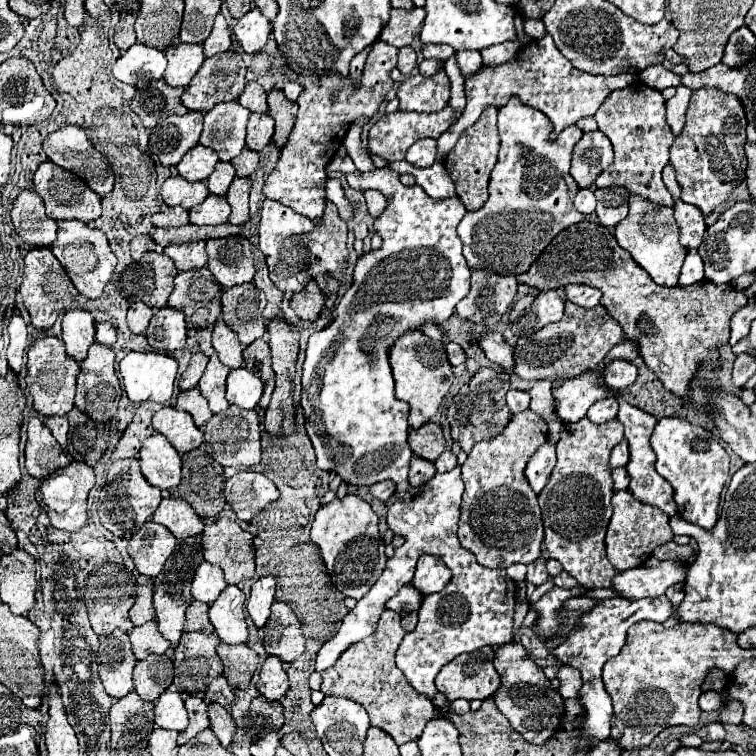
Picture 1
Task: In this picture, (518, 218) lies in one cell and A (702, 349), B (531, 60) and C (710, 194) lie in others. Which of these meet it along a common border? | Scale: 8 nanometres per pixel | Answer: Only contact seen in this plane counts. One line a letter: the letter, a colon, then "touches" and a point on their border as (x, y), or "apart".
A: touches (549, 243)
B: touches (539, 111)
C: apart

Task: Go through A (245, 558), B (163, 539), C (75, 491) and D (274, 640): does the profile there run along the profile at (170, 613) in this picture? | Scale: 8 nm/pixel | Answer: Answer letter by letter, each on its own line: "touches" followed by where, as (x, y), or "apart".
A: touches (202, 547)
B: touches (166, 560)
C: apart
D: apart

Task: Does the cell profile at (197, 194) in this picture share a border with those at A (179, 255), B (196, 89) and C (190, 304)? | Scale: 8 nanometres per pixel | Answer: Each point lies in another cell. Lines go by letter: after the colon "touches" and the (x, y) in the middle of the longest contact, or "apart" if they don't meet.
A: apart
B: apart
C: apart

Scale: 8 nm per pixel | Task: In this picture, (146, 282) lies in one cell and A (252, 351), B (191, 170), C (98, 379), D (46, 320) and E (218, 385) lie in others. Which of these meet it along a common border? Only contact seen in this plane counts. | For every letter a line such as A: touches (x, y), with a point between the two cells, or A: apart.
A: apart
B: apart
C: apart
D: apart
E: apart

